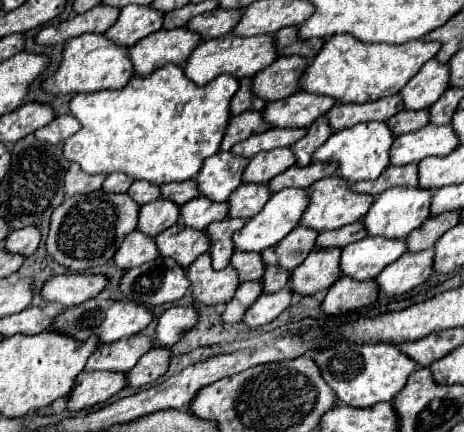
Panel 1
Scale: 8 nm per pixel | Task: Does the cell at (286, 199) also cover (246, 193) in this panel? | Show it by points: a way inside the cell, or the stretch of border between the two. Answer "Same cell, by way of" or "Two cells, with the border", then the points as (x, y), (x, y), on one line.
Two cells, with the border (247, 220), (251, 219), (255, 214), (258, 214), (264, 208), (264, 205), (268, 202), (268, 199), (270, 199), (270, 197), (273, 194)

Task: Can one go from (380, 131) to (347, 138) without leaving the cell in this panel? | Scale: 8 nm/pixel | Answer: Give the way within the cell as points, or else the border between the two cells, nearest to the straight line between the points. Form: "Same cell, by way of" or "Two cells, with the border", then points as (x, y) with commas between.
Same cell, by way of (377, 133), (371, 143)

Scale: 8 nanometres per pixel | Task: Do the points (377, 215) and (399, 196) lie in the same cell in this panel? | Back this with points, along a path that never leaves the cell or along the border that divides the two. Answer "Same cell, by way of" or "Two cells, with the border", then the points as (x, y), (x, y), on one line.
Same cell, by way of (378, 212)

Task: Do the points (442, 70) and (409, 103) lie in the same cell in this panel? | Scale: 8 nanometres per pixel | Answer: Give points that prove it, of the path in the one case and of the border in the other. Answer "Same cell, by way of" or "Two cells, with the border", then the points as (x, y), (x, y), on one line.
Same cell, by way of (437, 80), (417, 102)

